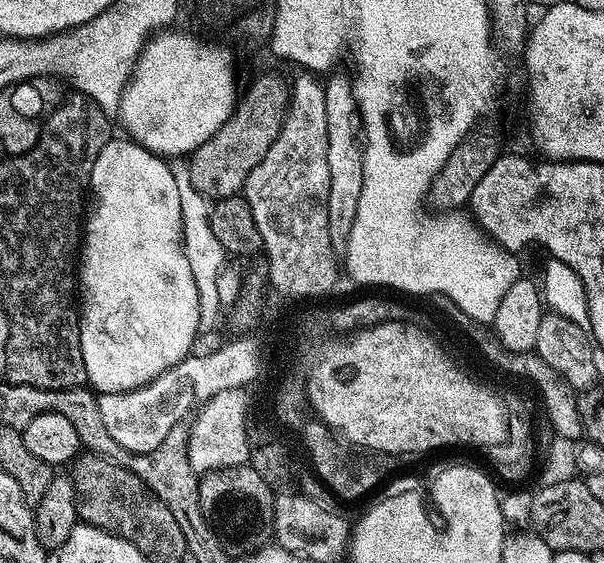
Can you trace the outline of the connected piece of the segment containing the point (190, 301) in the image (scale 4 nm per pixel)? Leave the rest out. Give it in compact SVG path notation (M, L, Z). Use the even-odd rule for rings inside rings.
M113 139L109 143L105 143L105 147L101 147L101 155L97 155L97 163L93 163L89 193L90 196L95 196L95 202L92 205L90 202L89 212L86 214L85 224L81 229L81 252L77 257L77 293L81 298L81 308L78 310L81 359L85 359L87 385L99 395L111 392L128 392L130 389L149 384L167 368L173 367L192 352L191 343L195 339L195 332L198 331L199 325L201 326L199 292L197 283L193 279L193 271L189 271L189 261L183 251L181 197L177 195L177 183L173 179L171 165L160 154L151 153L138 141L126 140Z

